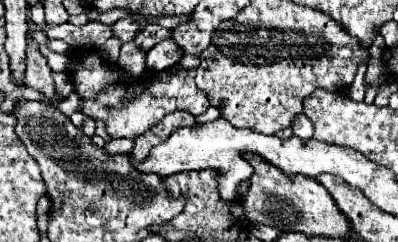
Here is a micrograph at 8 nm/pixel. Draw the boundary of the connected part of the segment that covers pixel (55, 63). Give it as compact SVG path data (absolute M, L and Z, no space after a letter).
M48 44L39 45L40 52L47 58L50 68L54 72L65 73L68 65L72 62L69 56L52 51Z

